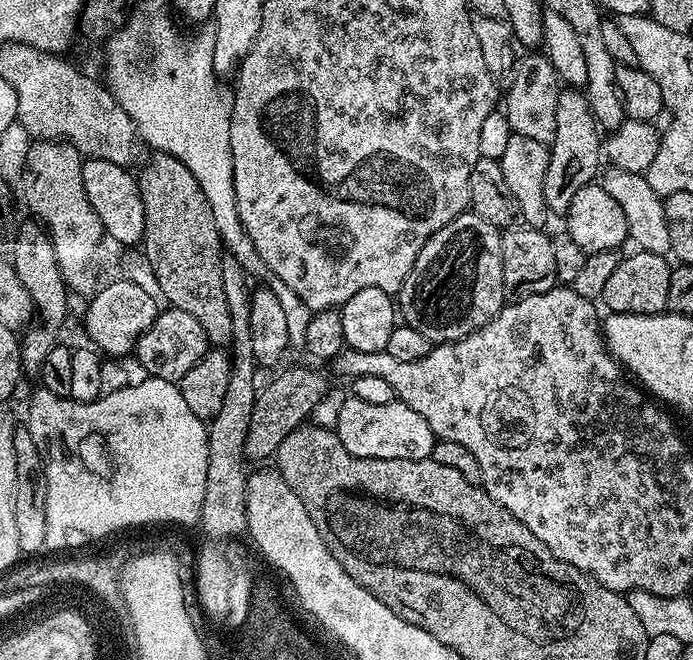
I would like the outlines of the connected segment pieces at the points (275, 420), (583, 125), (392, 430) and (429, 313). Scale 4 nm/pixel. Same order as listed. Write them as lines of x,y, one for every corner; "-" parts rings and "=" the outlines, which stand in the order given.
294,366
282,371
265,389
259,391
250,425
244,443
244,456
247,461
271,459
286,435
305,423
316,411
330,385
325,376
304,366
=
565,87
558,94
558,130
554,130
554,142
548,149
550,162
544,179
544,194
549,213
567,213
574,194
582,186
597,179
596,167
602,164
602,132
588,105
587,95
575,88
=
355,398
345,399
334,431
348,453
358,458
428,460
437,442
430,426
426,426
426,418
397,399
386,402
386,406
373,406
371,402
=
465,210
438,230
422,246
406,282
398,293
403,323
426,334
433,345
465,340
486,326
506,303
502,274
501,229

